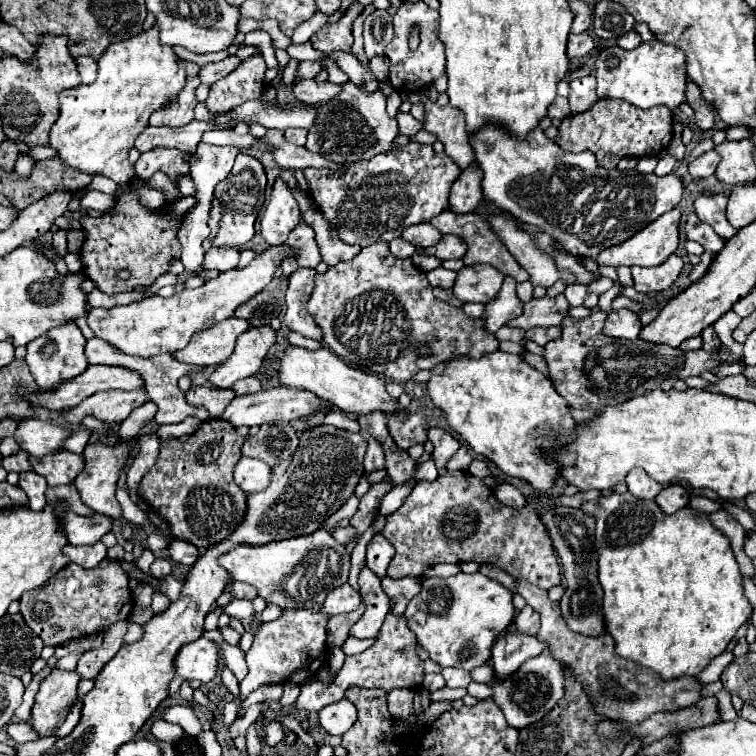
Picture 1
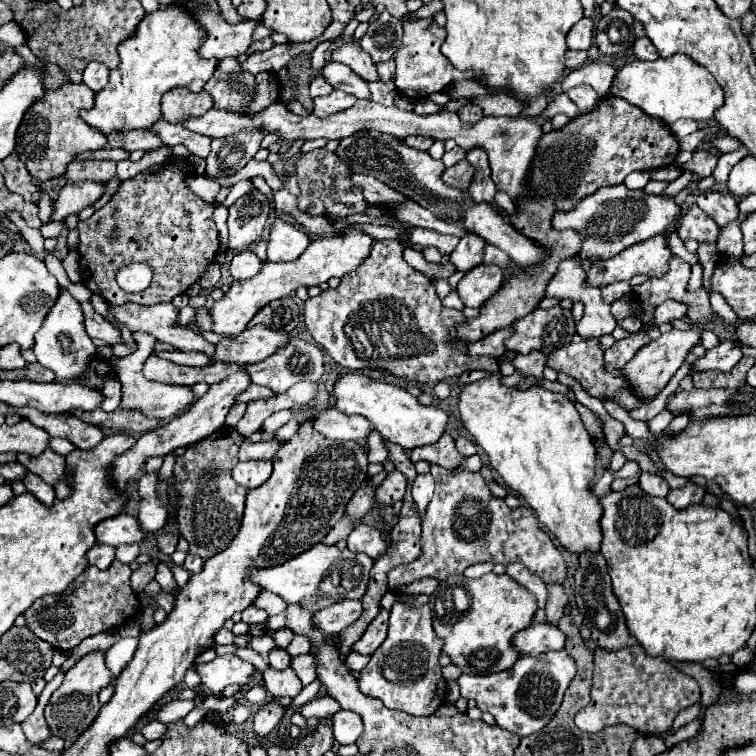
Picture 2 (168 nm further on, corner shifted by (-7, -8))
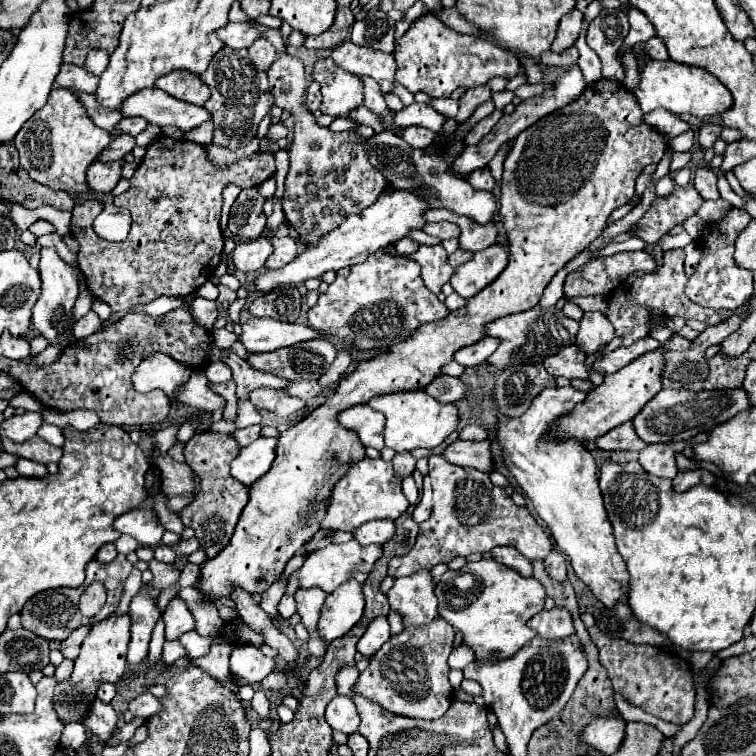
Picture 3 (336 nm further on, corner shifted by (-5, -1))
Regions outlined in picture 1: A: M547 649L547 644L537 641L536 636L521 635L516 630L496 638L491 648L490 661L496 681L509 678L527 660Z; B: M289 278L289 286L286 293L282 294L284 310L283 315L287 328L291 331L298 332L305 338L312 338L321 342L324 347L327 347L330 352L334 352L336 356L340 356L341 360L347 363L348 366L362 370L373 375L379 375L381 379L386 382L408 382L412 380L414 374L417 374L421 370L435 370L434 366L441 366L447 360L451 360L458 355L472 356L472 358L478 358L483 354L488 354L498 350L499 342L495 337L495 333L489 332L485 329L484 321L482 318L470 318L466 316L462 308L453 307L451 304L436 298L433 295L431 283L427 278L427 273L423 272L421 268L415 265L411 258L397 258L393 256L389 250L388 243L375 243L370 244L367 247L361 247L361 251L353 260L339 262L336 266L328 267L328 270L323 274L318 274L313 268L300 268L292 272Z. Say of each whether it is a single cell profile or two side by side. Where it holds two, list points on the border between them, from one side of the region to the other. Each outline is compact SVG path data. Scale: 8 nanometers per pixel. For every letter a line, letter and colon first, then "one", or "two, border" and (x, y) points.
A: one
B: two, border (317, 272), (313, 279), (313, 289), (308, 298), (306, 310), (320, 325), (323, 343)

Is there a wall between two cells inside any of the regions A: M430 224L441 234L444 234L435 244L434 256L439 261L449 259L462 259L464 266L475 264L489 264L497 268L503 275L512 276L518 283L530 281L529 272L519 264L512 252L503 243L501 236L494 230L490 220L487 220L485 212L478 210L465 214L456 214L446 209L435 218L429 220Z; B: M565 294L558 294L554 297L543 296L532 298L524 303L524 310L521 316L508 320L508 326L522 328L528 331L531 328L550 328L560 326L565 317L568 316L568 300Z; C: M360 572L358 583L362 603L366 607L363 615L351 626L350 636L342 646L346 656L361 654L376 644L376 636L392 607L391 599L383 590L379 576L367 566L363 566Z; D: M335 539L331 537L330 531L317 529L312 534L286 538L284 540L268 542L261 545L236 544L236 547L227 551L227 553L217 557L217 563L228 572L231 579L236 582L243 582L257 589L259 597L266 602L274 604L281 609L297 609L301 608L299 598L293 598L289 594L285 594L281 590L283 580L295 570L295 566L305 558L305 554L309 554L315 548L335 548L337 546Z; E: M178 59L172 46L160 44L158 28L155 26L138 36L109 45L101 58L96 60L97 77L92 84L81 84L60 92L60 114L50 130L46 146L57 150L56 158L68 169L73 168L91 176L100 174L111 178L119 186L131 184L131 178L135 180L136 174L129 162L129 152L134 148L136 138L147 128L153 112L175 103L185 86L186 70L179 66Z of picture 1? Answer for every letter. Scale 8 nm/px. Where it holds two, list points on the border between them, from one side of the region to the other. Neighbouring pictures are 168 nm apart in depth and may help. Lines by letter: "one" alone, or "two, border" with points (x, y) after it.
A: two, border (444, 234), (452, 233), (458, 235), (464, 241), (465, 253), (462, 258)
B: one
C: two, border (350, 636), (363, 638), (375, 638)
D: one
E: one

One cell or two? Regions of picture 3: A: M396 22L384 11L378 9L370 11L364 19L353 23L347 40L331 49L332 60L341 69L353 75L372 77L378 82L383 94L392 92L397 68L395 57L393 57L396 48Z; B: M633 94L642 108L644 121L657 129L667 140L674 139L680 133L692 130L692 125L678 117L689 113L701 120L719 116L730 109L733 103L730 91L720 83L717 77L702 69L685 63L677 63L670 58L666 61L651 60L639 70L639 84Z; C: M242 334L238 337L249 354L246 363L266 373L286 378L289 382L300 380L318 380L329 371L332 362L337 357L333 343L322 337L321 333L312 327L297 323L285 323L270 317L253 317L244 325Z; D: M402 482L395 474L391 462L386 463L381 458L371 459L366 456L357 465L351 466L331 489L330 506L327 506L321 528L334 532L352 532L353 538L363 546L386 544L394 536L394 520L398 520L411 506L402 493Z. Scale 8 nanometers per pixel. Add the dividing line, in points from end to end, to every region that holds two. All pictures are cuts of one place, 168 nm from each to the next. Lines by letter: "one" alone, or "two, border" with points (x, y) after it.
A: two, border (348, 40), (355, 44), (369, 46), (392, 54)
B: two, border (645, 114), (660, 107), (678, 115)
C: two, border (321, 337), (301, 340), (293, 345), (273, 351), (249, 354)
D: two, border (393, 520), (389, 518), (373, 519), (360, 524), (352, 532)

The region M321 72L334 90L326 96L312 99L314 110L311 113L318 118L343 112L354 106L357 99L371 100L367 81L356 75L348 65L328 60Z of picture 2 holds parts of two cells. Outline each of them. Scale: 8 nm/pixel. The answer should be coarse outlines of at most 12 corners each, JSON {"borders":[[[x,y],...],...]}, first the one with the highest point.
{"borders":[[[328,60],[321,72],[334,89],[371,100],[367,81]],[[334,89],[312,99],[318,118],[326,118],[351,108],[357,99]]]}

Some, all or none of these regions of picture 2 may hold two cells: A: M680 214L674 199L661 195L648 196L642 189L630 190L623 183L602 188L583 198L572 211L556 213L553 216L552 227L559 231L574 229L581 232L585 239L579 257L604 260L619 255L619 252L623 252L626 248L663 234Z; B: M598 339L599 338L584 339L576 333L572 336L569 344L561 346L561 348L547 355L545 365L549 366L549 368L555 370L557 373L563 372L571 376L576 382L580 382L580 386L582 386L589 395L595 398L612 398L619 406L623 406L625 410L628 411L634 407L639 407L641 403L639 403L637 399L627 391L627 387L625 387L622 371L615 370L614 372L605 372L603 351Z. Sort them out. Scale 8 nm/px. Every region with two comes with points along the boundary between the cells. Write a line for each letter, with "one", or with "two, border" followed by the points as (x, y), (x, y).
A: one
B: one

